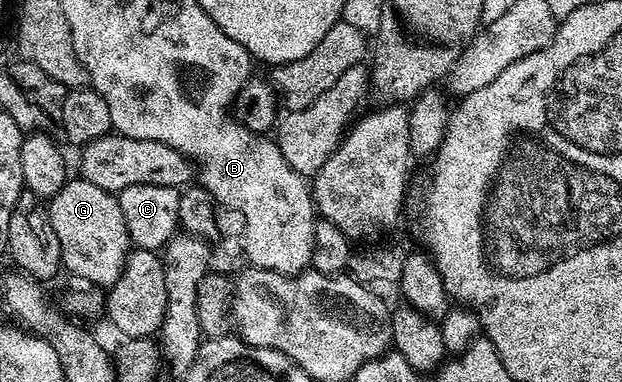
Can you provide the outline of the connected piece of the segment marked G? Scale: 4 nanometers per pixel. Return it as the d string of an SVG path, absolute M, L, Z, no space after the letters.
M75 176L49 199L48 209L56 240L60 240L65 273L75 274L95 288L114 286L132 249L128 224L124 224L124 212L120 212L117 197L109 190L96 188L88 179Z

